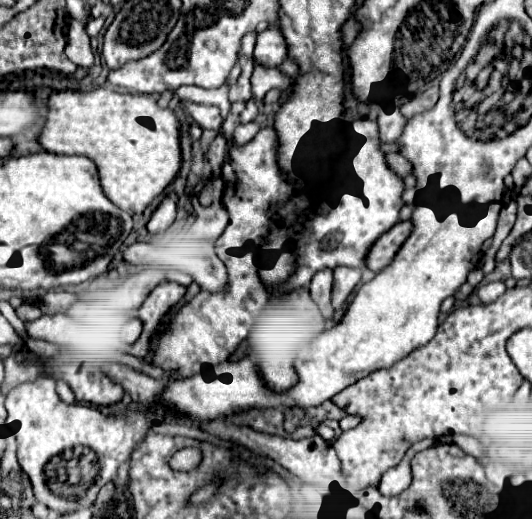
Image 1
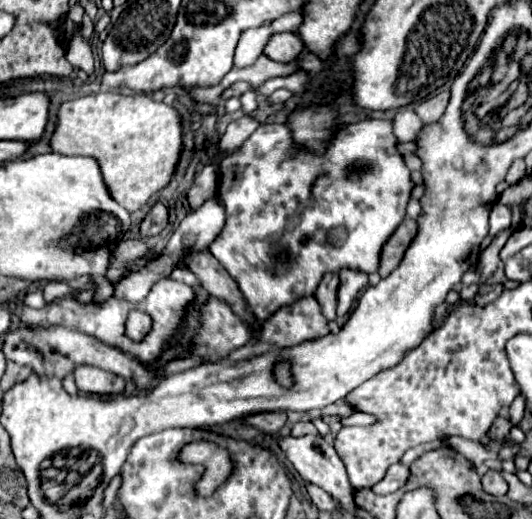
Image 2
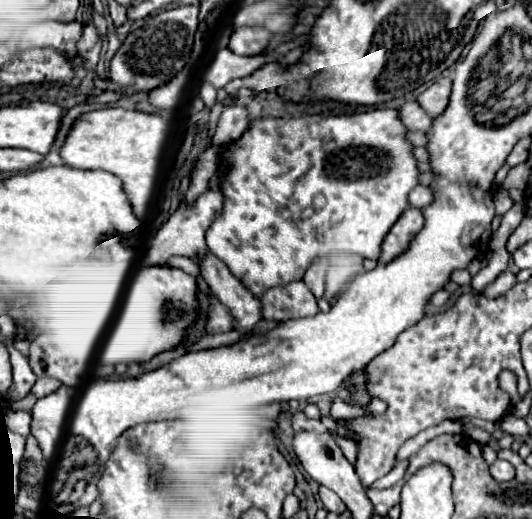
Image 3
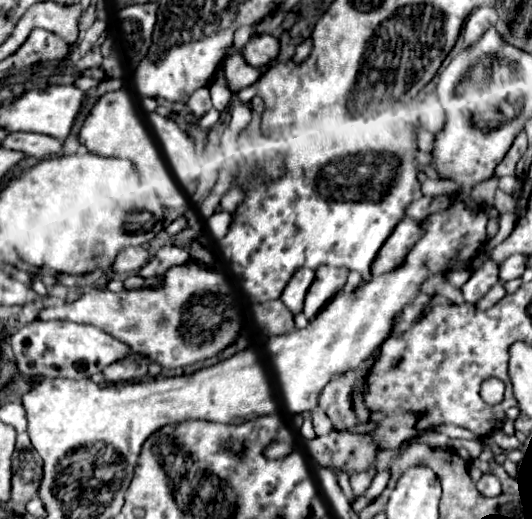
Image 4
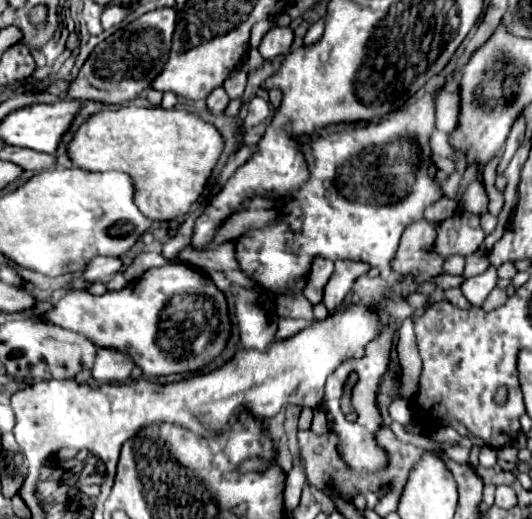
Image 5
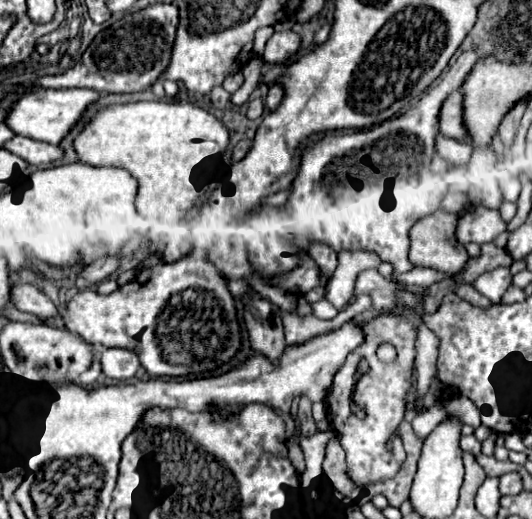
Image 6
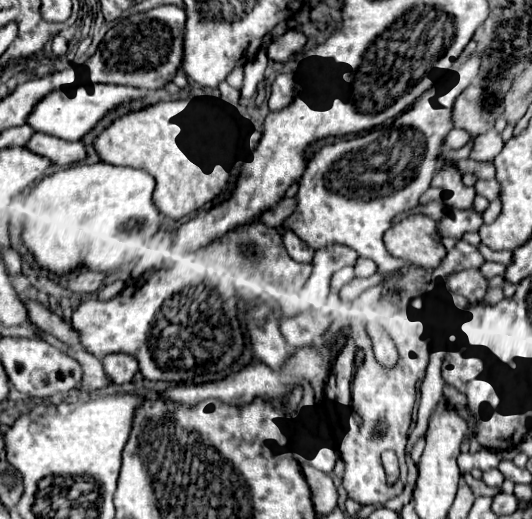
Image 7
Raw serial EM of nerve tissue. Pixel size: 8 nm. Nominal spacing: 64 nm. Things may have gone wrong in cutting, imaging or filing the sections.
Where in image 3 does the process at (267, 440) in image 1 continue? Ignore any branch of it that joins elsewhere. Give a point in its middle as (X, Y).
(322, 460)

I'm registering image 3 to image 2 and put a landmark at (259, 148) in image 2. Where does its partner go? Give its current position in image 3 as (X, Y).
(250, 139)

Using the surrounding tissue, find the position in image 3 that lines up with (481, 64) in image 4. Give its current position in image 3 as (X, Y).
(503, 50)

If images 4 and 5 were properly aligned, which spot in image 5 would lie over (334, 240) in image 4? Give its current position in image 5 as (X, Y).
(354, 239)

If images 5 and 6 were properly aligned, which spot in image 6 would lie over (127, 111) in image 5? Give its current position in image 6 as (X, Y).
(127, 102)

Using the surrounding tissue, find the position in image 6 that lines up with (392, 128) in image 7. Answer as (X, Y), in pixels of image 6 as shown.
(393, 129)

